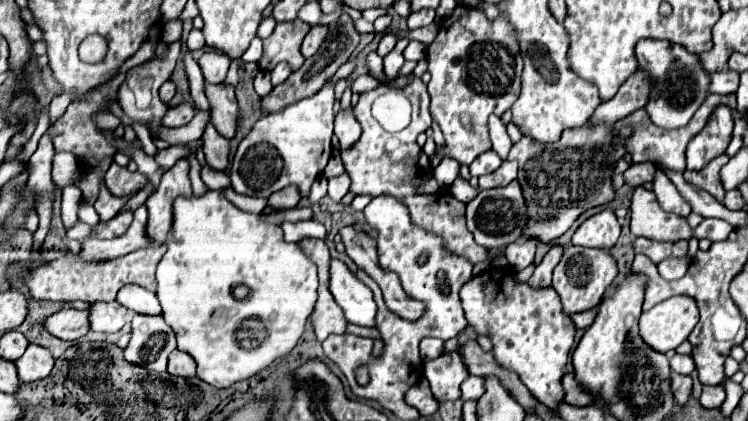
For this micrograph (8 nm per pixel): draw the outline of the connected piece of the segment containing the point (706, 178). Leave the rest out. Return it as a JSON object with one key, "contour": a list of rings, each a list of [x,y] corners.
{"contour":[[[722,153],[722,155],[718,155],[718,157],[714,157],[702,171],[684,171],[684,179],[688,181],[688,183],[692,183],[692,185],[696,185],[696,187],[700,187],[700,189],[704,189],[704,191],[708,191],[710,195],[714,195],[714,197],[722,197],[724,195],[724,189],[722,189],[722,183],[720,183],[720,177],[718,177],[718,169],[722,167],[722,165],[726,165],[728,163],[728,155],[726,153]]]}

